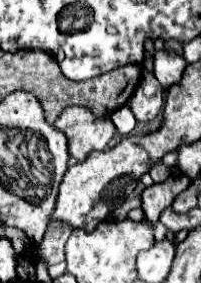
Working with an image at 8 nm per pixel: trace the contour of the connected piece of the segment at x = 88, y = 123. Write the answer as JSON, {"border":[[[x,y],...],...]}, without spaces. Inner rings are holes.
{"border":[[[81,106],[65,108],[53,126],[67,136],[69,156],[77,162],[83,162],[93,150],[105,150],[115,134],[109,116],[97,118]]]}

